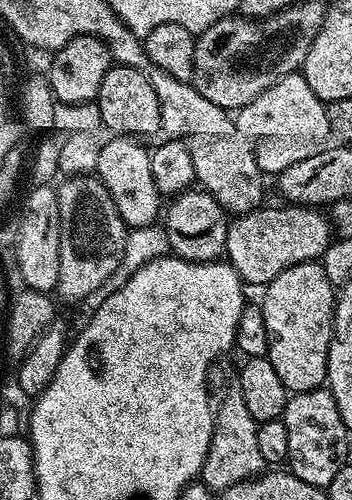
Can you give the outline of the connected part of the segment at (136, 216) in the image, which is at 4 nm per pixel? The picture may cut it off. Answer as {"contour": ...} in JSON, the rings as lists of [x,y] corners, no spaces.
{"contour":[[[111,135],[108,141],[95,150],[97,163],[94,172],[105,183],[109,195],[113,195],[113,203],[117,207],[117,215],[127,225],[128,230],[155,225],[161,217],[161,194],[157,183],[153,183],[153,171],[149,168],[149,149],[146,144],[130,137]]]}

